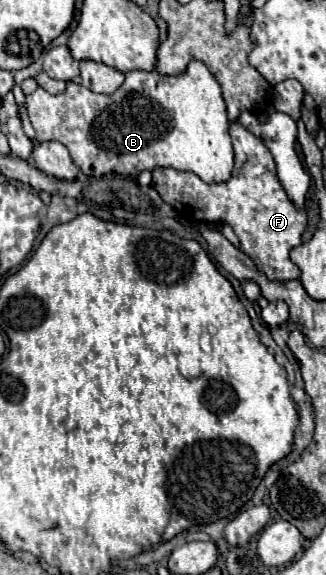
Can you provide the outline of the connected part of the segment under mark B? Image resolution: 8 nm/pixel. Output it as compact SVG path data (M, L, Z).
M190 61L184 73L172 77L156 71L130 71L126 73L126 81L110 95L92 93L88 87L72 81L58 95L50 95L38 87L32 95L28 95L26 107L36 131L36 139L56 139L66 145L74 163L84 175L90 177L102 177L108 173L138 177L138 173L144 169L152 171L156 167L172 167L178 171L192 171L206 183L222 183L230 179L234 169L234 153L222 89L202 61Z

